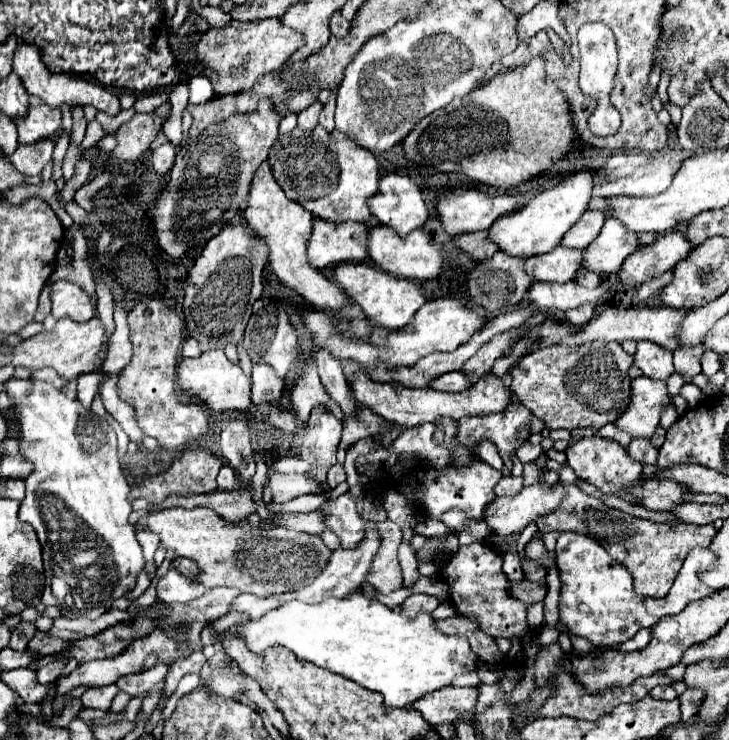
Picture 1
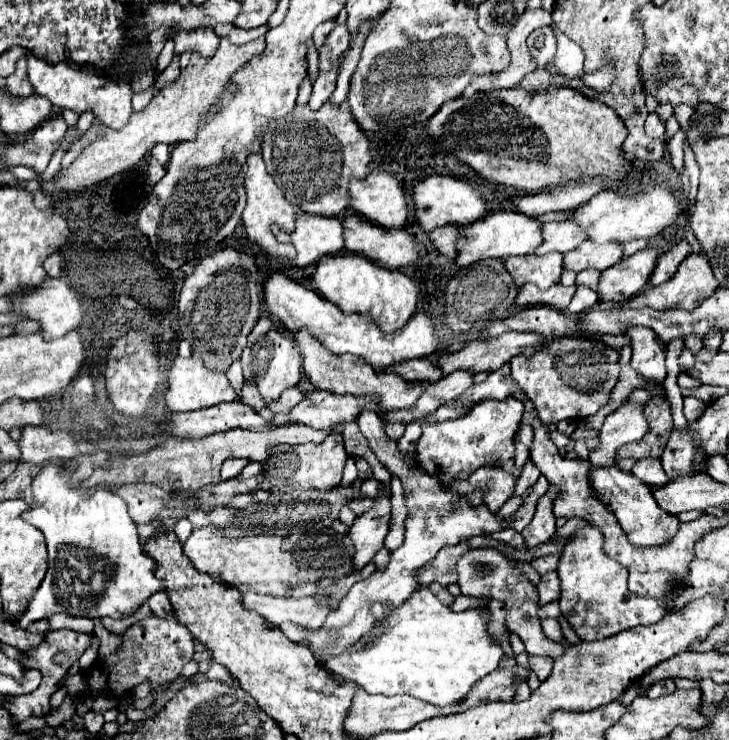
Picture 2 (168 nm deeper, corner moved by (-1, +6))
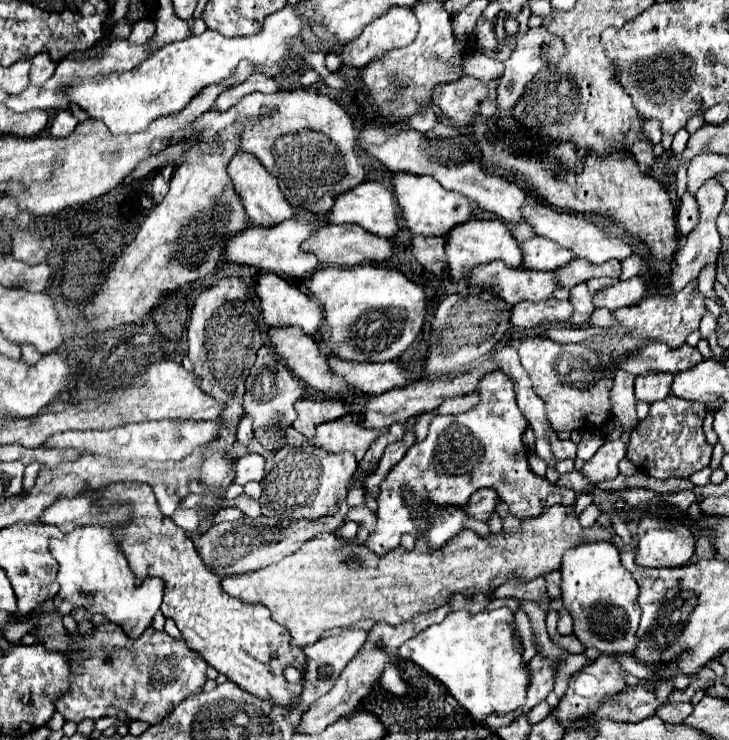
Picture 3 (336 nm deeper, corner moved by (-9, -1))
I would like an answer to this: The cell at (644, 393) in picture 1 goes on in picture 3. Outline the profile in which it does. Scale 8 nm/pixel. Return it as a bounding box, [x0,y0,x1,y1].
[582,439,628,483]

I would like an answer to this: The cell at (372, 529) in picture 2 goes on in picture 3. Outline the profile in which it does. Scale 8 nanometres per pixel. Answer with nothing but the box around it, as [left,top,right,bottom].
[364,371,576,555]

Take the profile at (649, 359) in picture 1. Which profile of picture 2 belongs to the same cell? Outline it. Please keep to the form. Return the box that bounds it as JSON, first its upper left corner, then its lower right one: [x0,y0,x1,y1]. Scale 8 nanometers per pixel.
[626,326,666,382]

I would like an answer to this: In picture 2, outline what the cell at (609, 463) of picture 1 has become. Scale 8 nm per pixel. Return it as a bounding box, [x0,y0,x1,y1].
[590,466,678,548]

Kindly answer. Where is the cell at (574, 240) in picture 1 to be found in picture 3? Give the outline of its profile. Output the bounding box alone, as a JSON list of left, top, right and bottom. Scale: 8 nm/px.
[522,237,576,271]

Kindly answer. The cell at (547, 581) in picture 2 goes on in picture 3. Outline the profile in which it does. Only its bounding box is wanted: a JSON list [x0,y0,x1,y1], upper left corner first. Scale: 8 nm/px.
[546,570,561,599]

